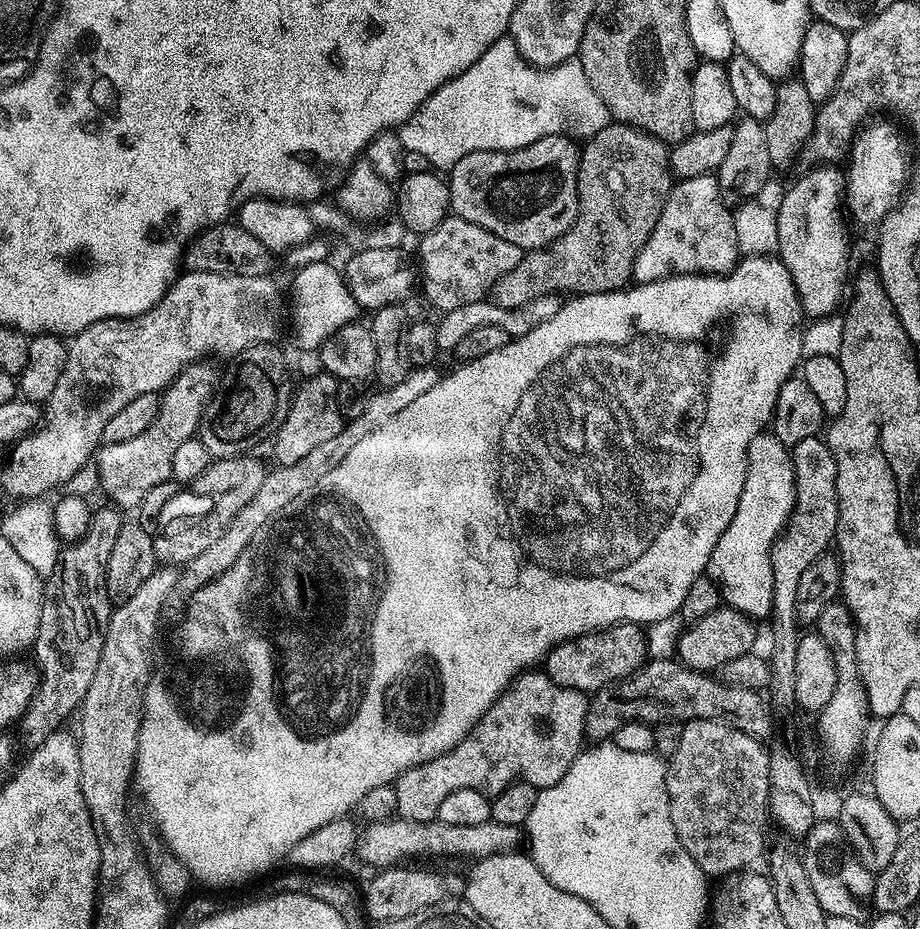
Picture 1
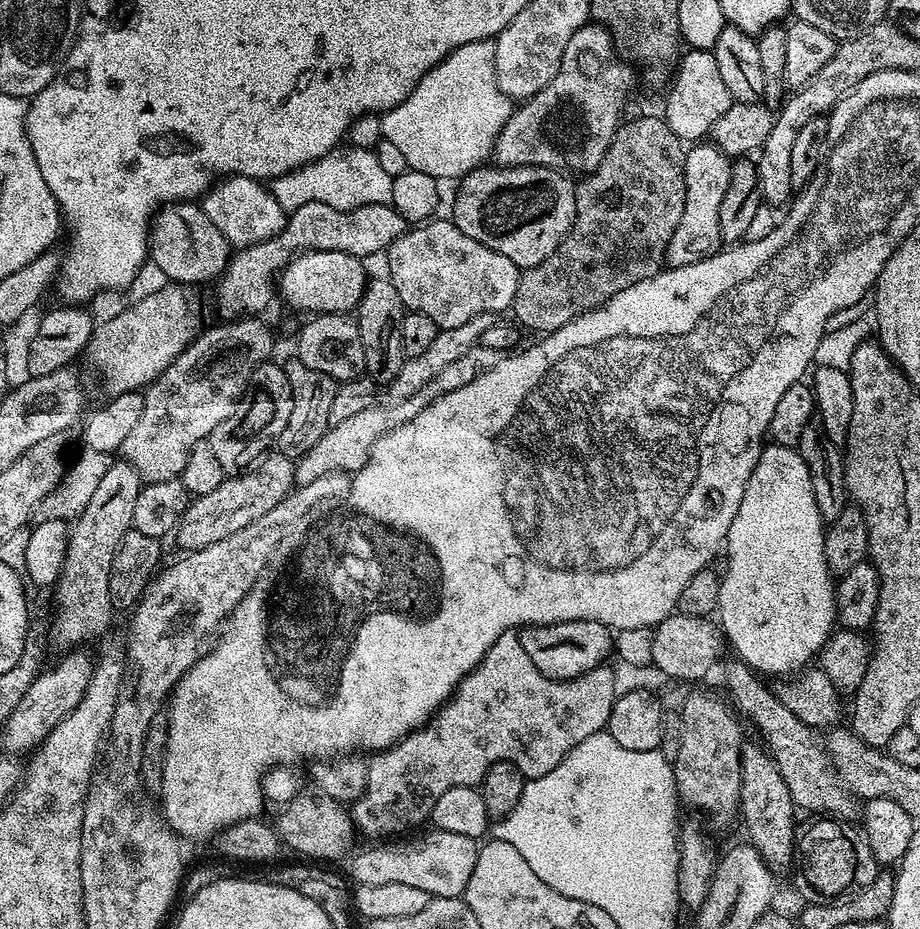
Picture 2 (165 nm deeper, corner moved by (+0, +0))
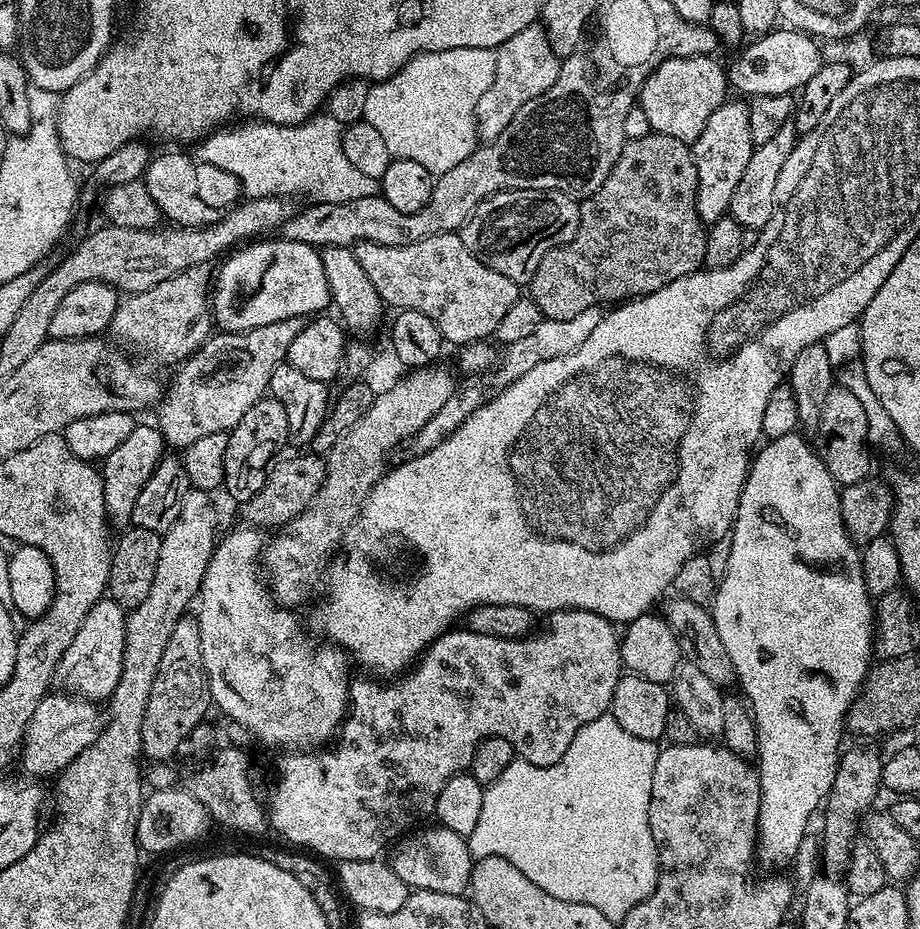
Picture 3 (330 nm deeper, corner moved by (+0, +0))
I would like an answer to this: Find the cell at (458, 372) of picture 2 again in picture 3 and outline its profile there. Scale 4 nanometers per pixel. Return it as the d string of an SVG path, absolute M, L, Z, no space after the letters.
M599 307L590 310L582 310L582 314L574 314L574 318L569 320L546 320L541 319L538 330L534 330L526 338L521 338L518 342L507 345L502 352L502 364L504 360L504 368L497 367L491 374L485 375L483 378L468 378L457 387L454 395L442 405L438 417L438 425L440 424L441 437L446 437L458 426L462 426L462 422L466 422L466 418L474 412L476 408L483 406L484 401L489 399L493 394L502 388L507 388L522 378L522 374L529 373L534 370L534 366L538 366L542 362L550 362L550 358L558 358L562 354L570 354L574 350L578 350L578 346L582 346L582 342L586 342L586 338L590 338L594 328L598 326L601 320L602 312Z

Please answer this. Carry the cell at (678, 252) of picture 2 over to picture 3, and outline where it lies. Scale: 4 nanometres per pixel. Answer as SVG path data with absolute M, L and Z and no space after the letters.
M729 98L722 106L718 106L718 110L710 114L702 134L698 134L698 138L690 145L698 170L696 205L700 220L706 226L729 215L728 207L730 198L734 198L734 186L738 186L738 181L742 179L746 162L750 162L754 145L750 134L749 105L743 99L740 100Z

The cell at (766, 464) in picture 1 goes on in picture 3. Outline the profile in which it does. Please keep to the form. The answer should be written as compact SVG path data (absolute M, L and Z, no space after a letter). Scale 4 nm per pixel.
M793 431L784 437L769 439L764 449L753 455L748 469L748 477L738 502L736 520L732 524L730 558L724 579L719 581L716 589L716 599L710 605L714 622L717 624L718 635L722 638L722 646L730 654L733 663L735 679L740 684L739 691L746 697L756 719L756 751L760 756L758 775L760 778L760 813L758 814L758 860L764 864L784 864L800 848L804 840L804 831L812 820L812 815L827 801L828 792L832 789L836 768L840 765L842 747L840 739L846 736L846 717L848 708L856 700L868 670L874 663L874 600L866 590L866 582L862 574L860 561L861 549L850 538L846 526L842 522L840 509L840 488L836 480L826 470L819 451L812 448L799 436L799 431Z

